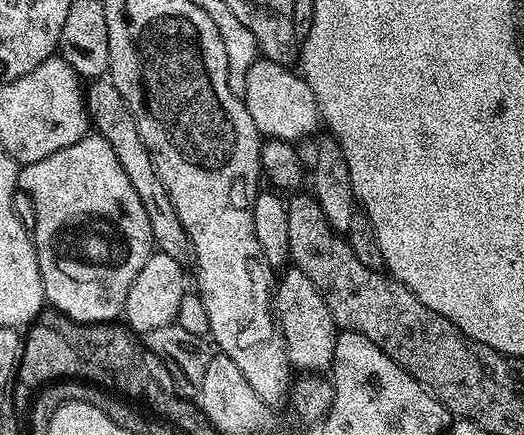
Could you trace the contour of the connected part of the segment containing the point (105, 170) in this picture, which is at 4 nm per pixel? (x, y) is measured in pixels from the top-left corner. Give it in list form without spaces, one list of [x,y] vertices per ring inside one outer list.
[[[86,135],[79,143],[63,147],[63,151],[55,151],[55,155],[39,159],[39,163],[24,166],[17,174],[17,184],[33,204],[31,236],[46,302],[73,321],[116,322],[125,312],[127,291],[131,291],[135,275],[143,271],[143,263],[147,263],[149,254],[154,252],[155,242],[151,223],[147,223],[147,211],[143,211],[143,203],[139,203],[139,195],[135,195],[127,171],[119,167],[111,143],[96,135]]]

